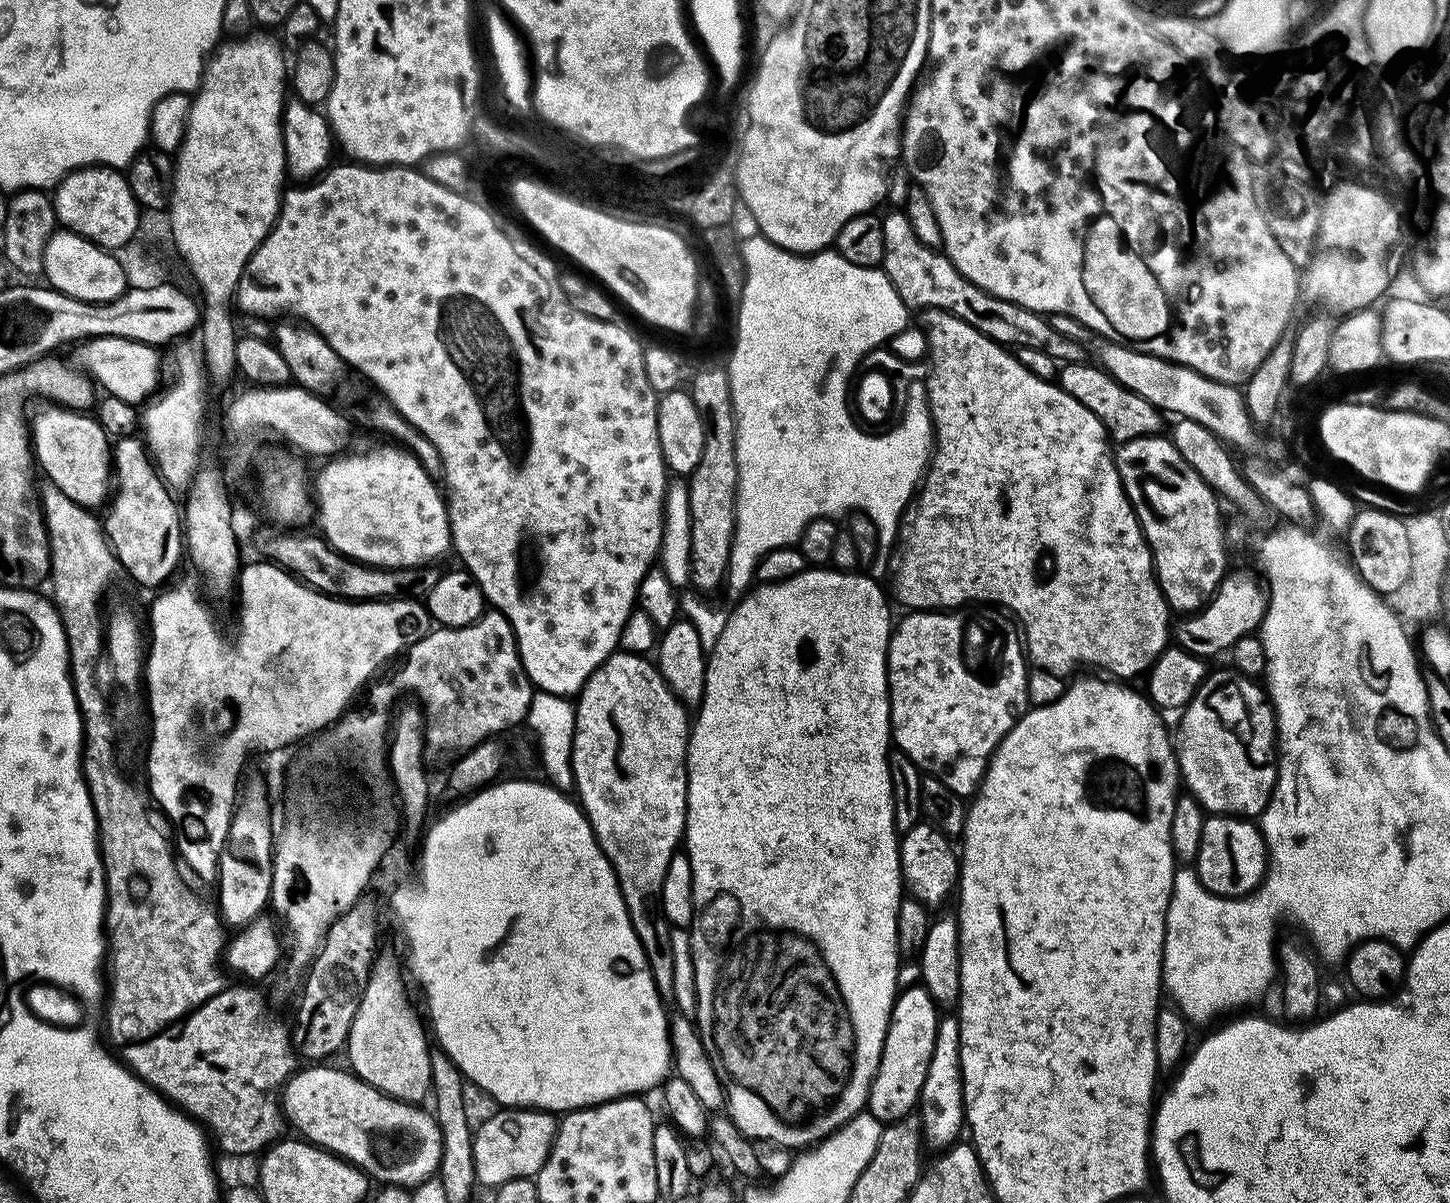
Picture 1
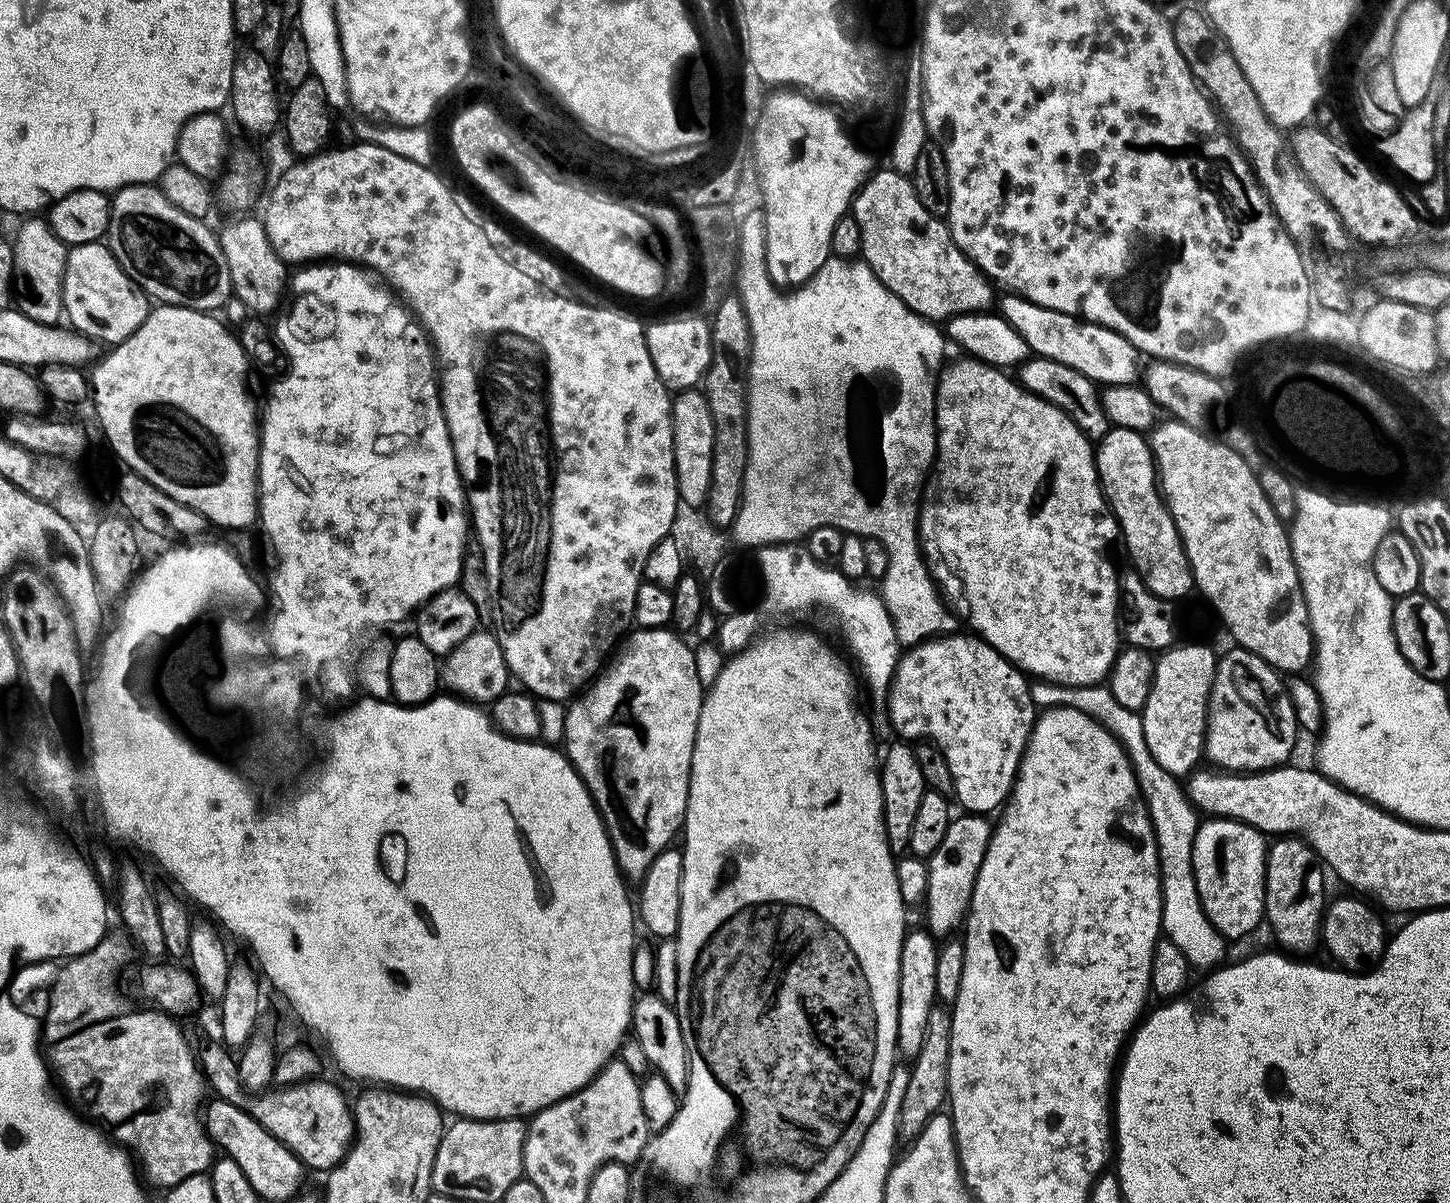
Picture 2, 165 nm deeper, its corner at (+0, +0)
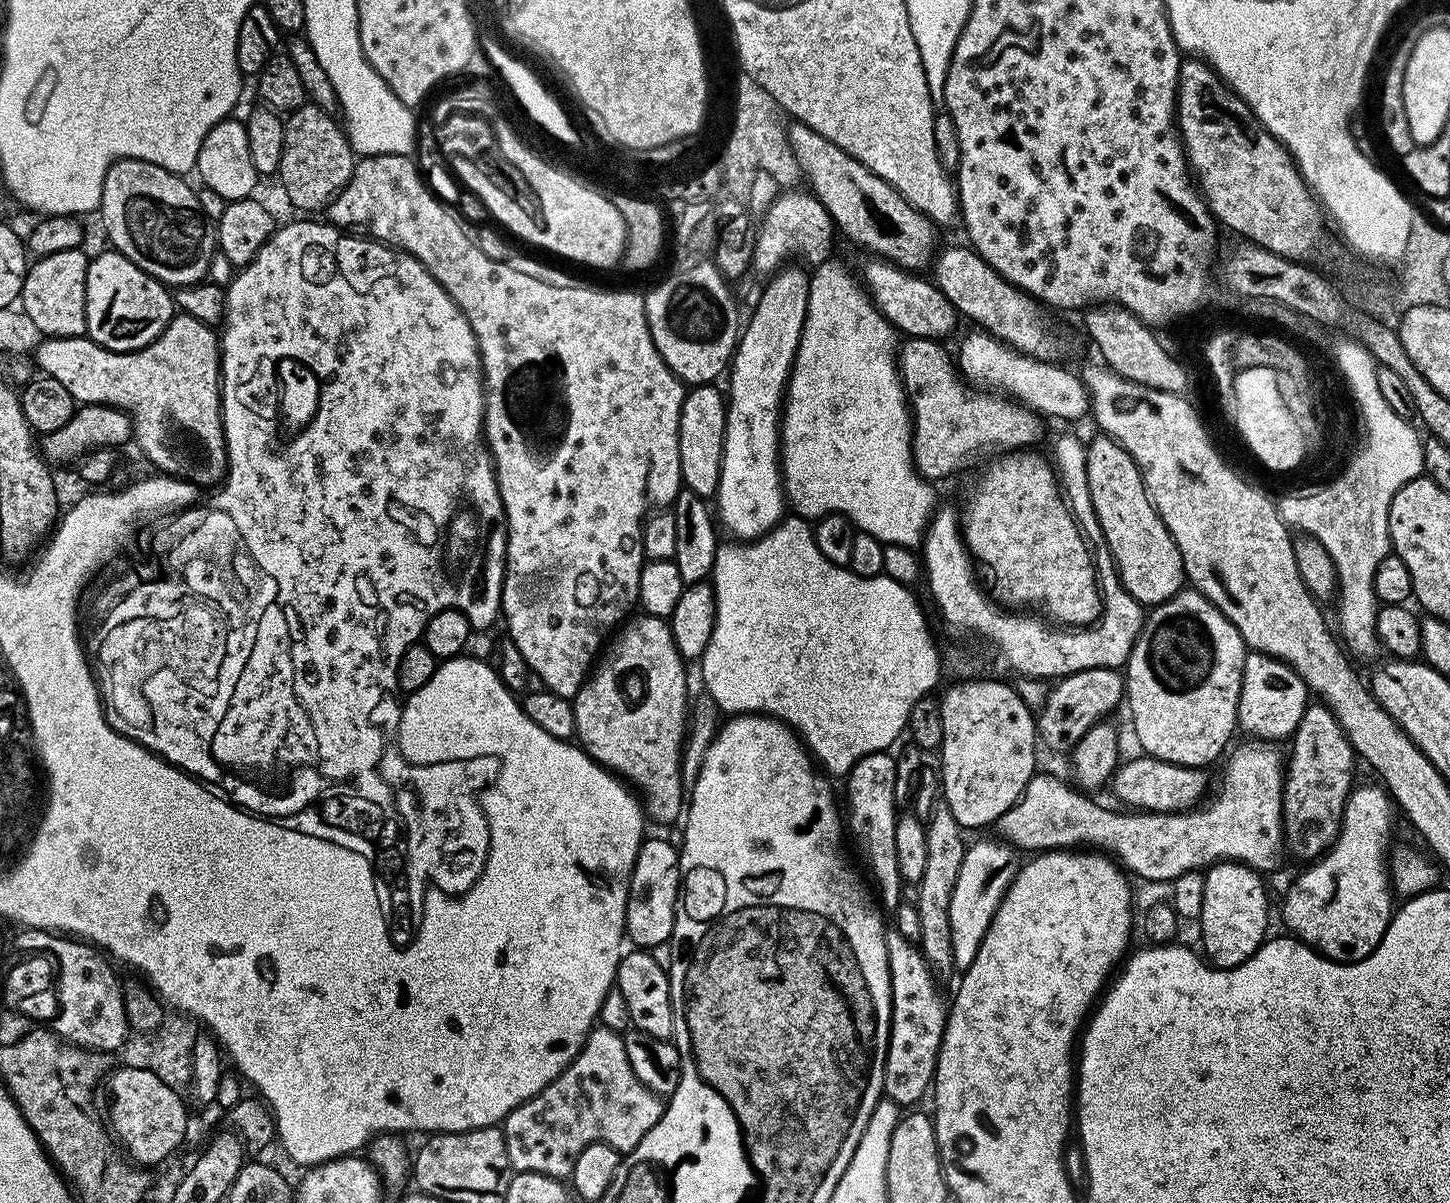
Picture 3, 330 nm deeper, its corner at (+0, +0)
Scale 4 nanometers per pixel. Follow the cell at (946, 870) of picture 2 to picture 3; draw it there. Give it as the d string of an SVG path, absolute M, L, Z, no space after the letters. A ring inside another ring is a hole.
M1248 738L1245 744L1237 743L1235 747L1227 753L1226 759L1223 761L1224 773L1220 776L1220 785L1216 788L1216 797L1212 801L1201 803L1199 806L1189 808L1186 812L1145 812L1143 810L1120 810L1124 812L1115 812L1112 808L1103 808L1100 804L1095 804L1091 800L1091 795L1085 794L1079 787L1067 784L1060 776L1051 776L1048 772L1038 772L1032 776L1030 782L1026 786L1026 790L1020 796L1014 807L1007 811L1006 814L998 822L998 828L1001 828L1001 834L1009 843L1016 845L1021 851L1030 850L1029 852L1041 852L1047 850L1076 850L1083 846L1088 850L1099 850L1101 853L1107 854L1109 857L1115 858L1133 877L1141 876L1144 880L1167 880L1173 882L1187 871L1196 869L1204 870L1221 861L1239 861L1241 864L1247 864L1260 874L1267 874L1271 868L1276 868L1280 864L1280 851L1286 848L1286 837L1284 828L1284 812L1283 812L1283 792L1284 779L1286 771L1285 757L1280 757L1280 752L1275 748L1275 743L1269 742L1264 738Z

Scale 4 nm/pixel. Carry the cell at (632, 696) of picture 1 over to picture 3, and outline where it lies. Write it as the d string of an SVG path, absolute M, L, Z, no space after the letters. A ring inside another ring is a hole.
M640 614L637 620L631 620L615 633L602 659L584 681L580 693L571 701L576 728L574 736L579 747L592 759L597 760L609 772L623 778L639 793L643 807L651 819L653 816L658 823L668 824L671 820L681 819L682 805L686 800L686 788L681 781L682 745L686 740L686 717L690 712L688 676L684 673L686 661L676 648L667 619ZM659 784L668 787L668 800L660 800L656 793Z

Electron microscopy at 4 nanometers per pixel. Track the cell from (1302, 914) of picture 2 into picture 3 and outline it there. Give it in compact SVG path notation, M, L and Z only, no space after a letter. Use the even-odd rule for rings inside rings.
M1322 702L1309 703L1293 732L1292 742L1283 792L1285 837L1289 849L1310 862L1327 853L1339 839L1345 806L1354 788L1352 776L1356 755L1344 728Z

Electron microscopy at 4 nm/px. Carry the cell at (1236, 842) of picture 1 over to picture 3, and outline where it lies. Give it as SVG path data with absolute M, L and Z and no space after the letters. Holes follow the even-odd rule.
M1221 861L1211 865L1204 875L1205 890L1198 896L1203 955L1213 968L1233 968L1250 959L1269 935L1268 892L1263 877L1239 861Z

